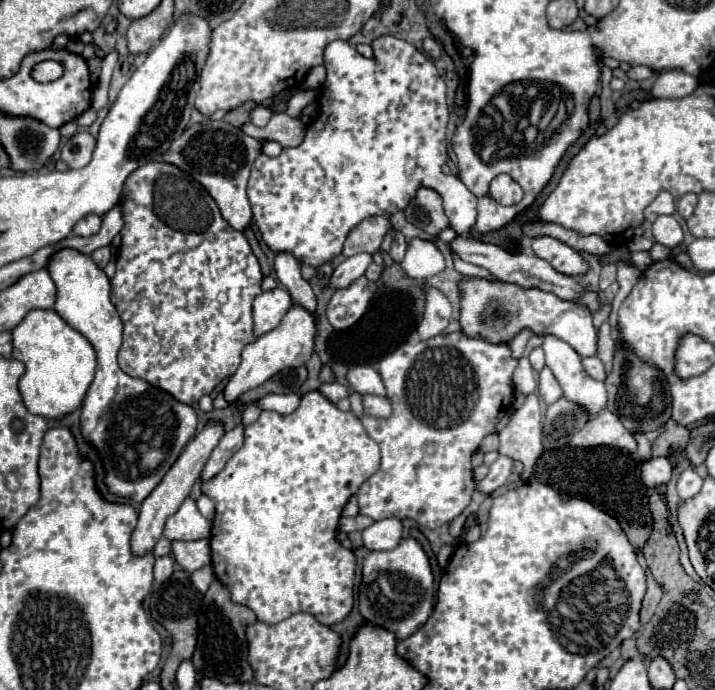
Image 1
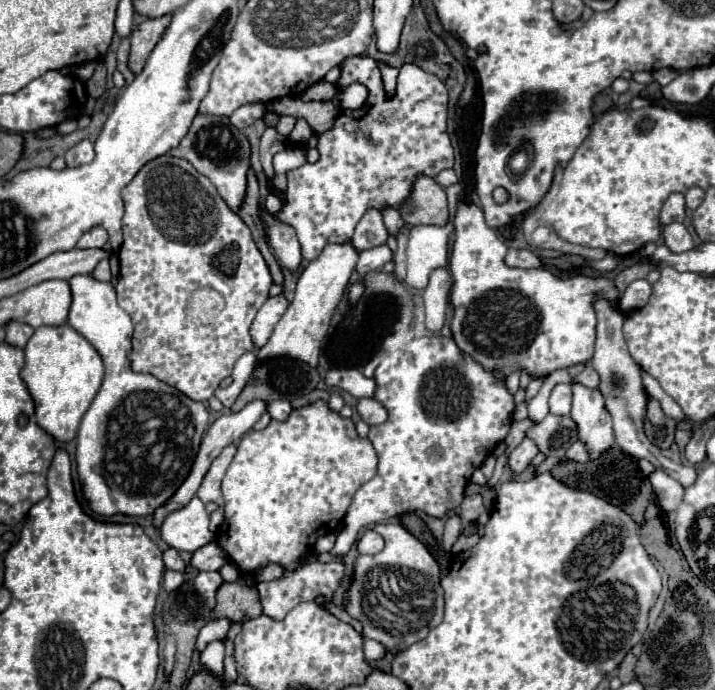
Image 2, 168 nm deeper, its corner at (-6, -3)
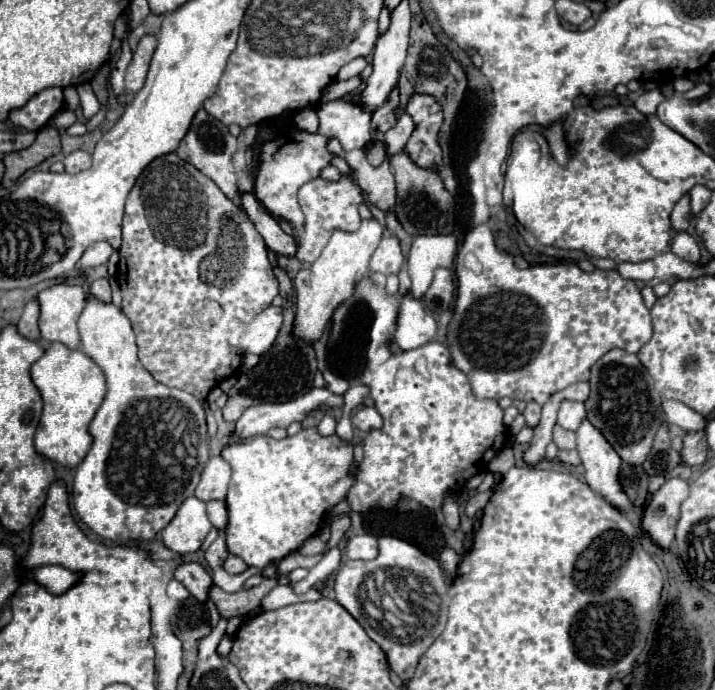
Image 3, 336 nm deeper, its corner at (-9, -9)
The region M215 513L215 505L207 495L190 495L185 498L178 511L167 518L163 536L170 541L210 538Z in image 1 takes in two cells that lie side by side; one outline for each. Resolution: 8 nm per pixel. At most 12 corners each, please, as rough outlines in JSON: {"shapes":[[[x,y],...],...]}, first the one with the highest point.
{"shapes":[[[202,493],[195,497],[201,515],[212,522],[216,513],[213,501]],[[186,497],[167,518],[170,541],[210,538],[212,522]]]}

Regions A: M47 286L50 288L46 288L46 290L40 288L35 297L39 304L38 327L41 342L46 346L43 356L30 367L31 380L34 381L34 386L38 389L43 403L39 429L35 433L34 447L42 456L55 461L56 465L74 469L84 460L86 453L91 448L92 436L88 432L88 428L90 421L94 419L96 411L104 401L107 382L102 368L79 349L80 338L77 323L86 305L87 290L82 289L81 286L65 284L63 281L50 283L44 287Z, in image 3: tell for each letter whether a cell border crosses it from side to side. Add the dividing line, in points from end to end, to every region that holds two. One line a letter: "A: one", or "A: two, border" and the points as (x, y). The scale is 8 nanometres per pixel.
A: two, border (45, 344), (51, 341), (60, 341), (67, 347), (78, 349)

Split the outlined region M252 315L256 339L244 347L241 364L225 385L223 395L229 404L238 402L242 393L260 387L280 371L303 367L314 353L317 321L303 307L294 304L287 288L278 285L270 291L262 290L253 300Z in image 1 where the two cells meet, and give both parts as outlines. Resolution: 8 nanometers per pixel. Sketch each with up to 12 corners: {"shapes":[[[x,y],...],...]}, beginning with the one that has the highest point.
{"shapes":[[[287,288],[262,290],[253,300],[253,332],[279,326],[293,307]],[[293,304],[256,337],[225,385],[227,403],[314,353],[316,319]]]}

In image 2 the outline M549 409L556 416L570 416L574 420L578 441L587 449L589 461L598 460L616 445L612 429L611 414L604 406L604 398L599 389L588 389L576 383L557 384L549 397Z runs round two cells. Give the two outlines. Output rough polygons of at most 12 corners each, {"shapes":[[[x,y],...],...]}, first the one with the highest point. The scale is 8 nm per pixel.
{"shapes":[[[571,383],[570,418],[589,461],[616,445],[599,389]],[[557,384],[549,397],[556,416],[570,416],[571,384]]]}

